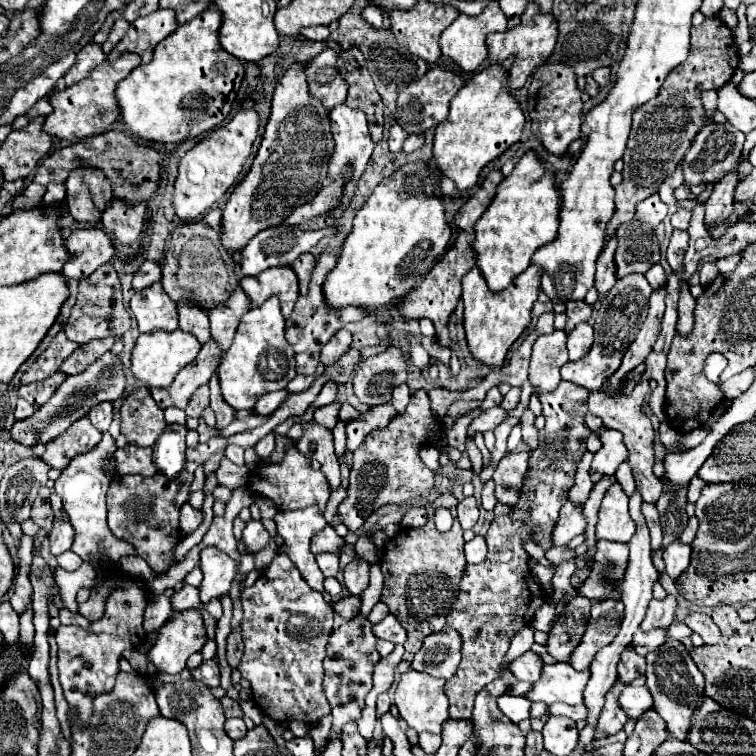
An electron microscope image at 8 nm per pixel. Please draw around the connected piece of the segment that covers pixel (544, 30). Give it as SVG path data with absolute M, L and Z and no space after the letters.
M527 5L525 13L521 15L521 23L509 31L503 33L491 33L487 35L487 51L489 51L489 61L497 63L497 61L505 61L507 57L515 57L513 65L509 69L507 75L507 87L509 91L517 91L525 85L527 77L533 73L535 67L543 65L545 59L551 55L553 47L557 41L557 23L553 19L551 13L539 13L537 5Z

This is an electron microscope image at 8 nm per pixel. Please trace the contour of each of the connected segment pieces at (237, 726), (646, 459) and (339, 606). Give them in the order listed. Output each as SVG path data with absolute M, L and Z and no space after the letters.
M227 719L225 721L225 731L231 739L241 739L247 733L247 727L245 727L243 719Z
M637 381L635 391L631 395L625 395L625 393L623 395L603 395L603 389L599 389L587 397L587 407L589 407L589 413L603 419L605 427L613 427L625 435L625 447L629 451L627 463L633 469L637 489L641 491L641 497L645 501L657 503L657 499L661 497L661 481L651 471L653 469L653 427L651 427L649 417L643 415L641 411L641 405L647 393L649 393L647 381Z
M355 595L343 597L343 599L339 599L339 601L333 603L335 613L339 613L339 615L345 617L345 619L353 619L353 617L359 613L359 607L361 607L361 601L359 601L359 597L355 597Z

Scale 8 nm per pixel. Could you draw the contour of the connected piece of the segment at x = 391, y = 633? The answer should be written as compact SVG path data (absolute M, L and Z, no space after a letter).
M391 613L383 621L373 625L373 633L375 633L375 637L387 639L387 641L393 641L393 643L405 643L405 639L407 639L403 625Z

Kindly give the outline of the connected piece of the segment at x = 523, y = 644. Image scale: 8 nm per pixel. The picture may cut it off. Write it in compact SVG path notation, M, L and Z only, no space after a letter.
M529 625L529 627L523 627L523 629L511 639L509 651L507 651L507 655L503 660L504 665L512 663L515 659L522 656L525 651L531 649L531 645L533 645L533 633L535 633L535 629Z

